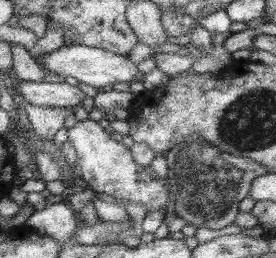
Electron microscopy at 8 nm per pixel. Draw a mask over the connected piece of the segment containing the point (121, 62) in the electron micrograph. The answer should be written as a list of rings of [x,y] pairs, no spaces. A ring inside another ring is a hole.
[[[72,45],[72,47],[60,47],[54,53],[48,53],[42,57],[42,65],[50,71],[50,75],[70,75],[78,79],[80,83],[88,83],[96,89],[100,87],[112,87],[114,83],[136,83],[142,81],[144,75],[138,73],[136,63],[130,61],[128,55],[118,55],[114,51],[102,51],[96,47],[82,47],[82,45]]]

